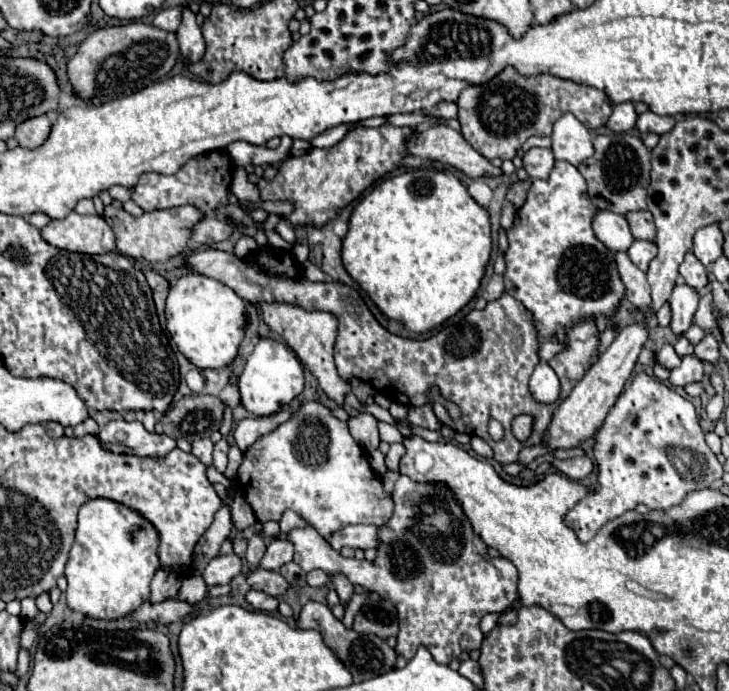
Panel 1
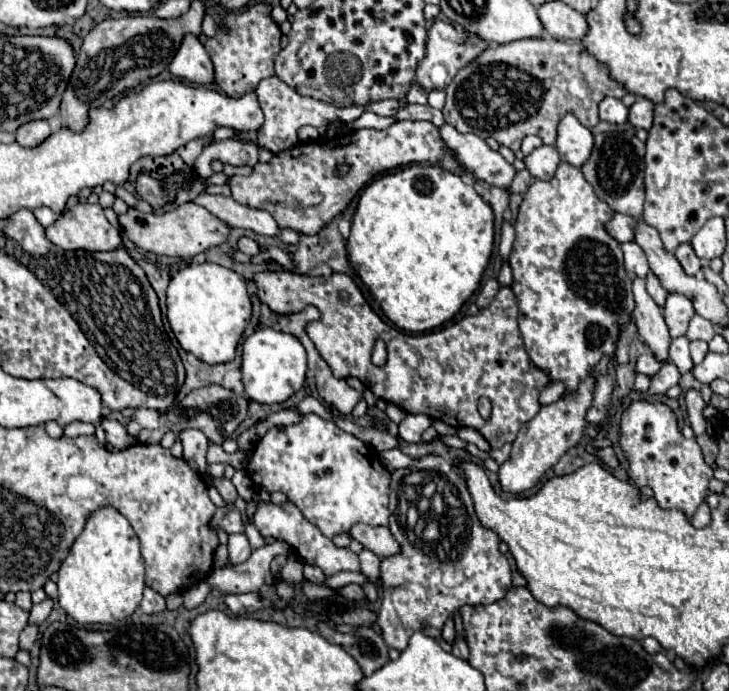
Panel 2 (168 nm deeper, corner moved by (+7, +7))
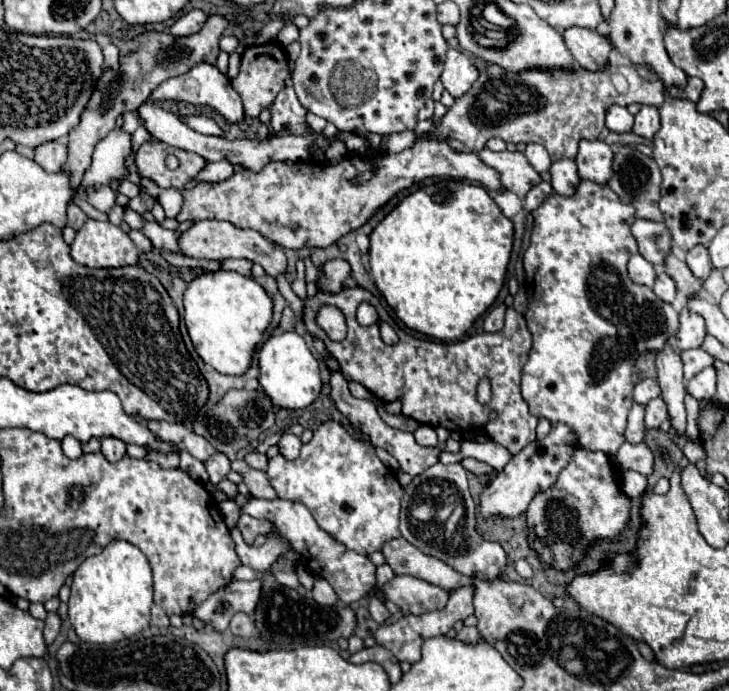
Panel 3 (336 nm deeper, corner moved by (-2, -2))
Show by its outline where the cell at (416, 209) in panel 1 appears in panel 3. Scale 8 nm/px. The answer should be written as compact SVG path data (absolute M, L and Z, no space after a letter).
M444 179L438 183L430 183L420 187L418 191L406 195L404 199L398 201L398 205L374 227L374 231L370 233L370 273L374 277L374 283L378 287L378 291L382 293L382 297L386 299L386 303L390 305L390 309L396 313L396 317L412 331L418 331L422 335L428 335L432 339L438 341L456 341L460 339L470 327L472 323L494 303L494 299L498 297L502 283L504 283L504 275L506 275L506 265L510 259L510 251L512 251L512 237L514 237L514 229L512 229L512 221L508 217L504 217L504 213L498 209L498 205L490 199L488 191L480 185L472 185L466 181L456 181L456 179Z

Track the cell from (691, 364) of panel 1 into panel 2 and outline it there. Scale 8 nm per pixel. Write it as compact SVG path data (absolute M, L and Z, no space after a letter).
M667 362L667 366L661 366L661 370L653 376L651 386L647 390L649 396L663 396L671 386L679 384L679 370L675 370L675 366L671 366L671 362Z

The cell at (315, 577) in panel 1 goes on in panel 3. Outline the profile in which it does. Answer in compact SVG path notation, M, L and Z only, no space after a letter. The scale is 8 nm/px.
M322 577L316 579L314 589L312 589L312 595L314 595L316 603L320 603L320 605L334 605L338 601L338 595L332 589L332 585L326 579L322 579Z

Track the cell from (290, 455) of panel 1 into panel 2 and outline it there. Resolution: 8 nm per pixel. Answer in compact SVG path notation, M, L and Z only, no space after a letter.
M307 414L293 426L271 428L255 446L249 460L249 476L261 490L283 492L327 538L349 534L357 522L369 526L389 524L391 474L365 442L317 414Z

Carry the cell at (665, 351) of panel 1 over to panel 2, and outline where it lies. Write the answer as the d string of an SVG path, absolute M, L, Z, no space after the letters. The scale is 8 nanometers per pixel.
M643 354L637 358L635 362L635 372L637 374L645 374L645 376L655 376L659 372L659 362L655 362L655 358L651 358L651 354Z

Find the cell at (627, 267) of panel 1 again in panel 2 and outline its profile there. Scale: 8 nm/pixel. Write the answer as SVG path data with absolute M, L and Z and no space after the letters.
M643 278L633 280L633 294L635 294L635 302L637 302L637 308L635 308L633 316L635 316L637 330L639 330L639 338L651 350L655 360L665 364L665 362L669 362L671 336L669 336L667 324L663 320L661 308L647 294Z

